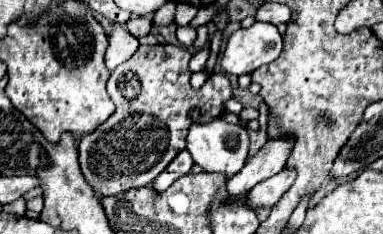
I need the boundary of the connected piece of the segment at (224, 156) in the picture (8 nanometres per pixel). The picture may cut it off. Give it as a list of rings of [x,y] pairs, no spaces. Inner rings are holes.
[[[199,108],[189,110],[189,120],[191,120],[191,128],[189,128],[189,136],[187,136],[187,150],[191,152],[195,164],[199,164],[207,172],[211,172],[211,170],[225,172],[227,178],[231,178],[237,170],[241,170],[245,166],[249,136],[239,124],[229,124],[221,116],[209,120],[209,122],[201,122]]]

